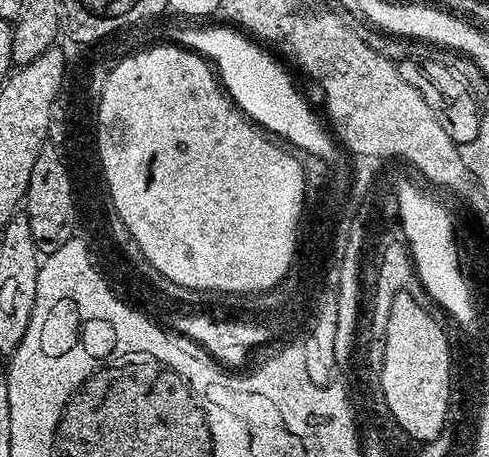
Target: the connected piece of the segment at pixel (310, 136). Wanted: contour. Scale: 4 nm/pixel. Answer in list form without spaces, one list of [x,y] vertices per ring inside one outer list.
[[[200,27],[195,32],[178,32],[176,36],[181,38],[182,47],[212,62],[223,90],[251,122],[257,123],[275,138],[283,137],[283,139],[278,138],[283,142],[291,141],[295,145],[293,146],[295,150],[303,149],[304,152],[311,153],[319,162],[322,162],[325,157],[330,157],[330,153],[337,151],[338,145],[330,149],[330,144],[335,141],[335,138],[329,132],[326,134],[322,130],[321,123],[314,118],[313,111],[306,106],[306,101],[298,94],[297,87],[290,82],[289,75],[265,53],[266,49],[237,28],[224,28],[228,29]]]

